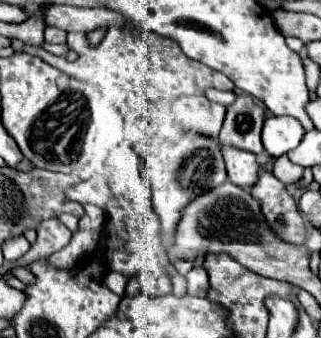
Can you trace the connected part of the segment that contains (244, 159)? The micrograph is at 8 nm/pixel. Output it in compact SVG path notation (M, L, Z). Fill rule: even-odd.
M221 145L221 155L225 159L227 177L235 185L239 185L243 189L249 189L257 181L259 163L257 163L257 157L253 153L231 147L231 145Z

